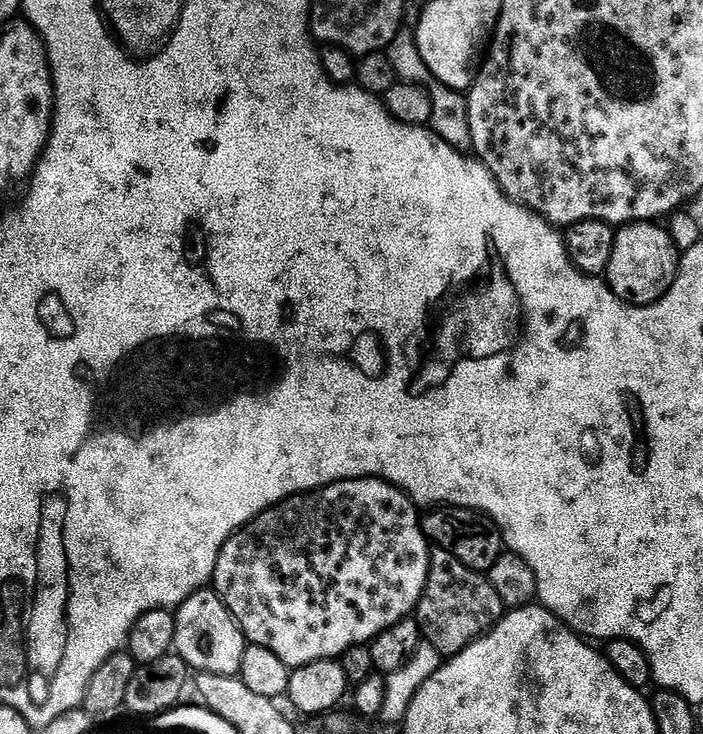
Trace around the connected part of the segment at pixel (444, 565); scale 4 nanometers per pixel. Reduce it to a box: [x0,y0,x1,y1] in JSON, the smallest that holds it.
[414,546,506,658]

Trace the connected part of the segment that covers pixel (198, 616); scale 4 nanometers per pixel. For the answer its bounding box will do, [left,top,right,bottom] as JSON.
[174,590,246,676]

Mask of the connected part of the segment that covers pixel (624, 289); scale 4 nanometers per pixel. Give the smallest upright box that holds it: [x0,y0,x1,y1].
[606,220,682,304]

